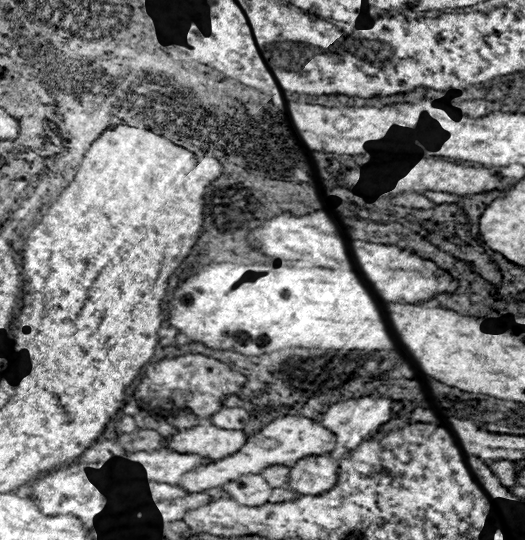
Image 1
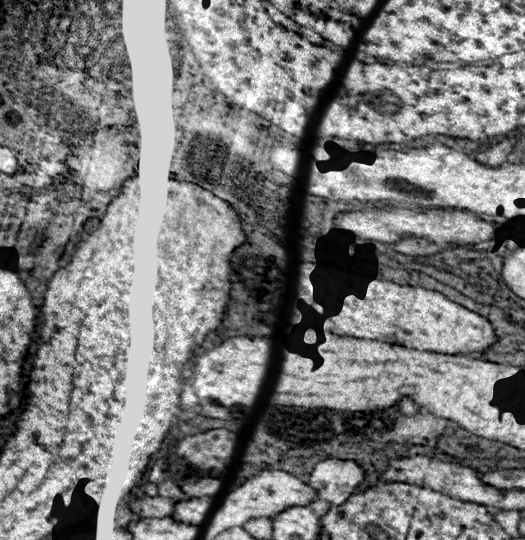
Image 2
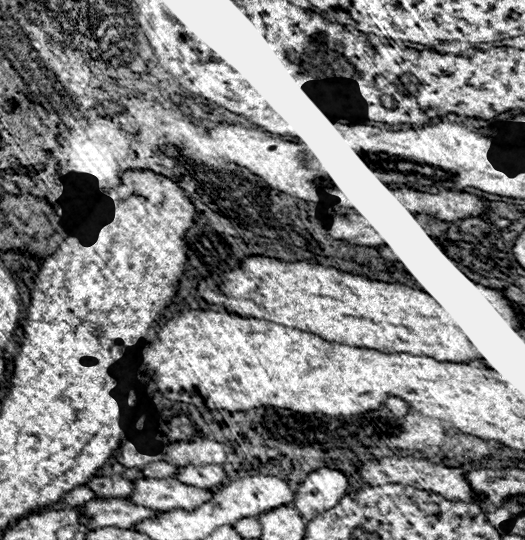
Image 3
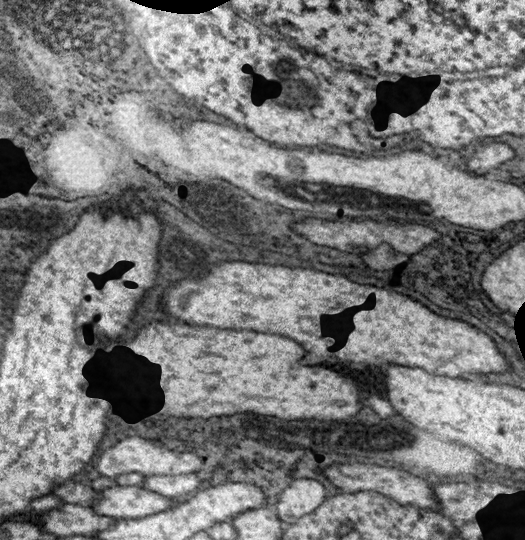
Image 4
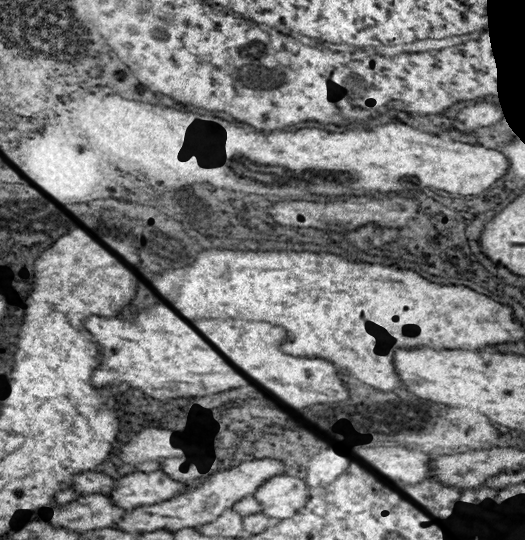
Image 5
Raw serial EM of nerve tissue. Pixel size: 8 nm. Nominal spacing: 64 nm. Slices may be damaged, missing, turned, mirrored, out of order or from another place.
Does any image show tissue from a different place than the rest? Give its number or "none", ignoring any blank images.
none

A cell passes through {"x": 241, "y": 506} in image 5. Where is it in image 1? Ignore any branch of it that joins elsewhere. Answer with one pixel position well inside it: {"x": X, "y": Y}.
{"x": 277, "y": 476}

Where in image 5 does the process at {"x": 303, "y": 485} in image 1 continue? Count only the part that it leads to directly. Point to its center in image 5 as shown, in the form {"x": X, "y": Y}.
{"x": 281, "y": 497}

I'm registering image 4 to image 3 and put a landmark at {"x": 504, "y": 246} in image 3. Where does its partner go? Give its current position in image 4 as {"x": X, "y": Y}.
{"x": 468, "y": 281}

